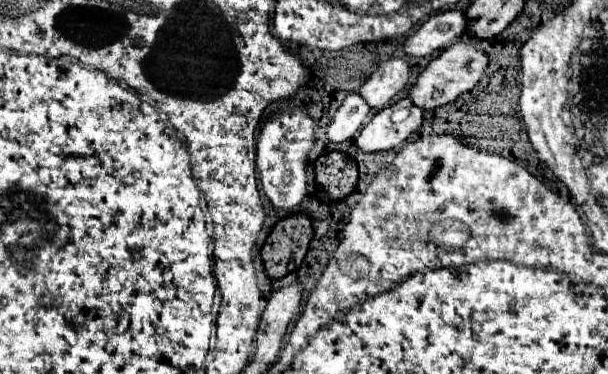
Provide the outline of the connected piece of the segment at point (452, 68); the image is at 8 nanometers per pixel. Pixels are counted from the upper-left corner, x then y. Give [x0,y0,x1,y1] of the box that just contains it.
[409,43,489,109]

